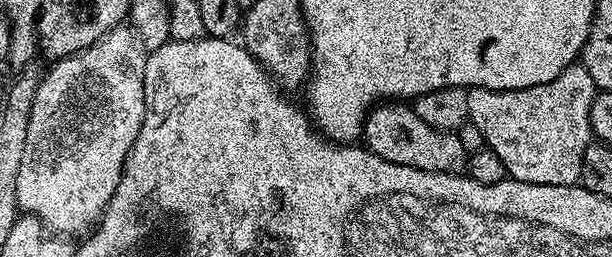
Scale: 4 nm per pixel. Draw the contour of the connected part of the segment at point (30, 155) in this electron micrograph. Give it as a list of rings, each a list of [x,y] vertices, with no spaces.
[[[126,25],[117,26],[110,30],[105,37],[97,40],[88,50],[77,52],[68,58],[60,58],[54,63],[52,70],[44,73],[39,82],[37,96],[33,100],[33,112],[29,112],[29,136],[25,136],[25,156],[21,160],[21,172],[17,172],[17,200],[18,209],[23,214],[34,214],[43,221],[48,231],[59,236],[72,236],[71,234],[86,235],[102,218],[111,198],[117,192],[117,184],[123,175],[123,166],[127,162],[129,152],[141,132],[141,120],[145,116],[145,64],[147,63],[145,51],[135,38],[134,30]]]

